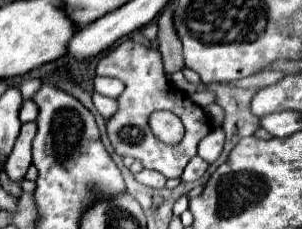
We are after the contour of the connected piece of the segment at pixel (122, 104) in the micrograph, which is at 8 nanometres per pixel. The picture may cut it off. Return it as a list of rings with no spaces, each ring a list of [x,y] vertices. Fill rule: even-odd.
[[[126,39],[118,43],[112,51],[108,51],[96,67],[98,75],[116,77],[124,81],[126,89],[118,97],[118,111],[108,119],[108,137],[114,147],[114,151],[122,157],[134,157],[138,159],[146,169],[160,171],[164,177],[180,177],[188,161],[196,155],[198,143],[210,133],[212,125],[200,105],[190,101],[184,91],[176,89],[164,75],[162,69],[162,55],[156,49],[148,49],[140,43],[132,43],[132,39]],[[154,111],[172,111],[182,113],[182,123],[186,127],[186,135],[178,145],[164,145],[160,139],[152,135],[152,129],[148,125],[148,119]]]

